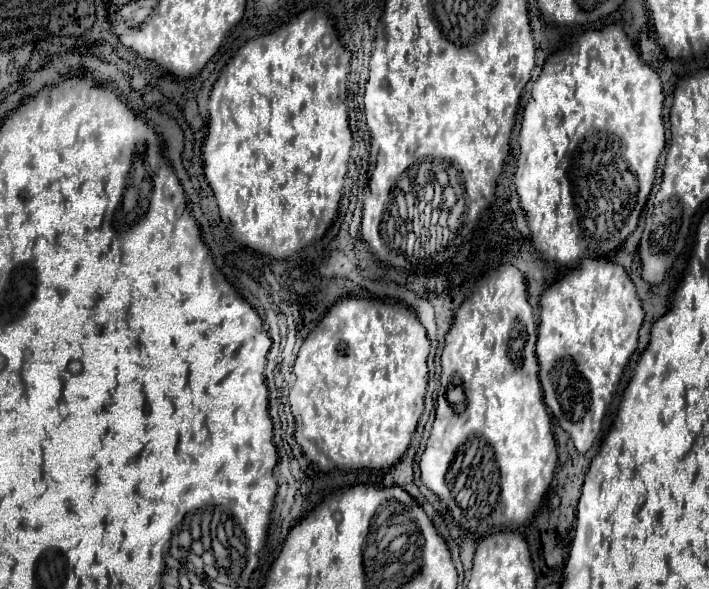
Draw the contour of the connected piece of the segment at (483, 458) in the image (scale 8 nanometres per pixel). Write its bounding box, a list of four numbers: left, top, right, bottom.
[420,264,558,538]

